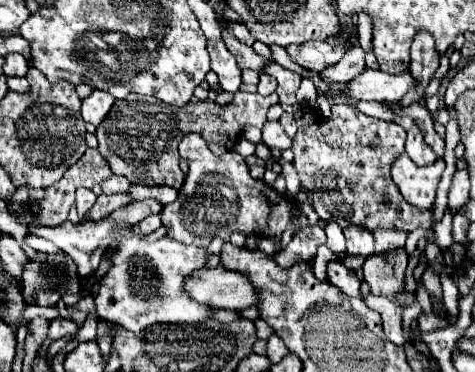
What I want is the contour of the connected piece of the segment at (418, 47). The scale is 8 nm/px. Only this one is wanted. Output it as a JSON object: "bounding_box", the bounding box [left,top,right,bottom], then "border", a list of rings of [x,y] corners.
{"bounding_box":[399,33,439,107],"border":[[[417,33],[415,41],[411,45],[411,69],[409,73],[413,75],[415,87],[399,101],[401,107],[409,107],[413,103],[419,103],[425,97],[427,83],[431,81],[433,73],[439,67],[439,59],[435,53],[435,41],[429,33]]]}

